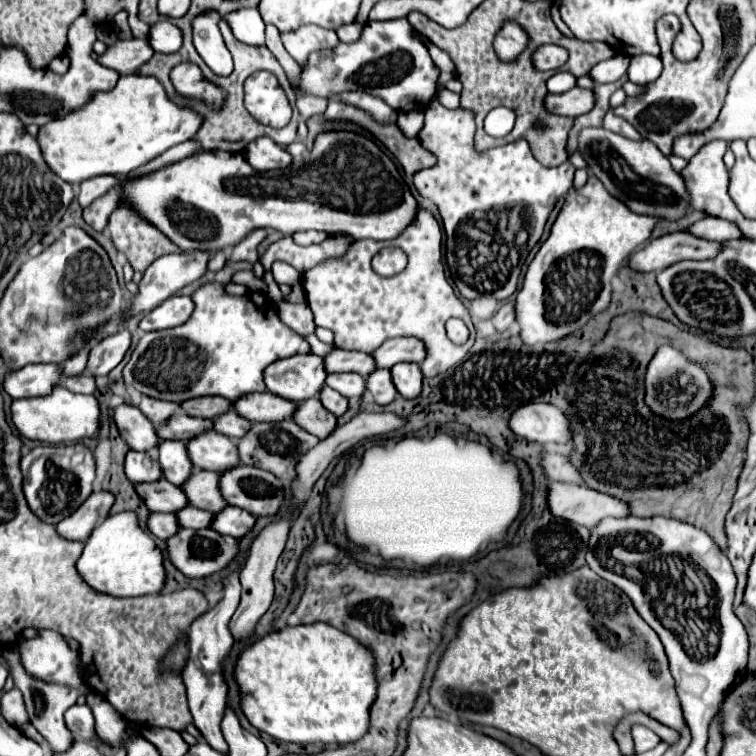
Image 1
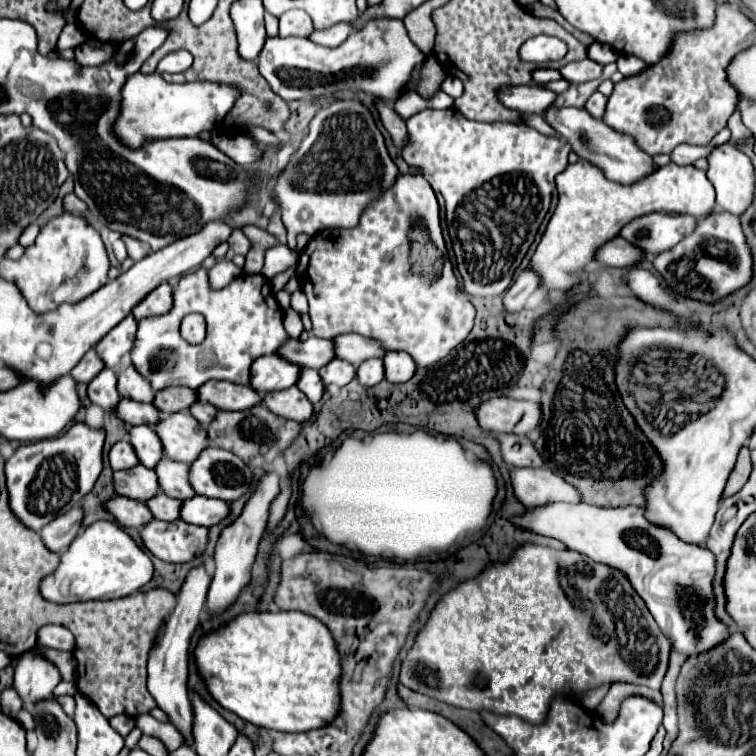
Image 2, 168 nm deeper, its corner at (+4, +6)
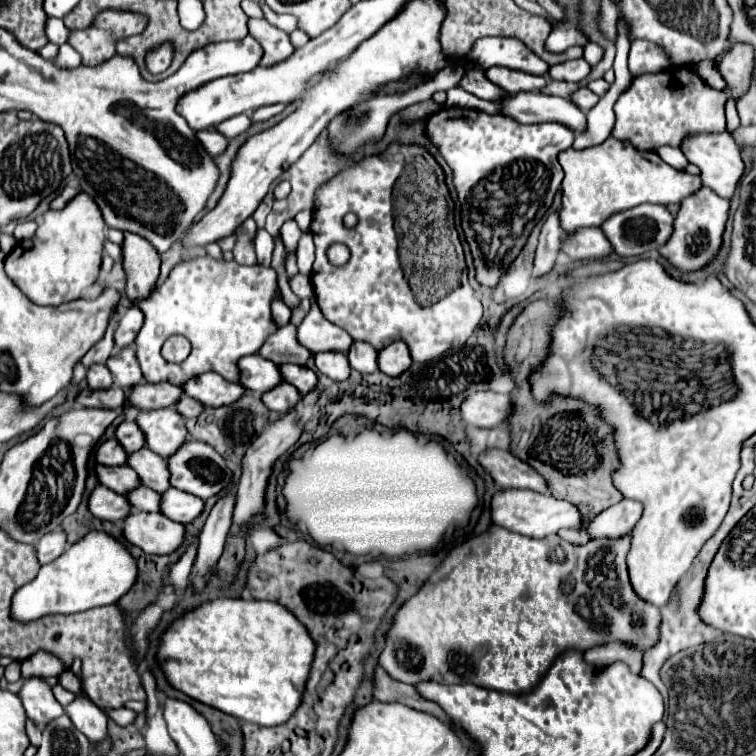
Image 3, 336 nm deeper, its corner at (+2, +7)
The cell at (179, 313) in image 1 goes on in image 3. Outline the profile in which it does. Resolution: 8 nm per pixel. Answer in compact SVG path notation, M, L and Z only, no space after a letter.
M126 232L122 242L122 266L126 274L124 290L130 300L148 298L160 274L160 254L156 248L148 240L142 240L142 236Z

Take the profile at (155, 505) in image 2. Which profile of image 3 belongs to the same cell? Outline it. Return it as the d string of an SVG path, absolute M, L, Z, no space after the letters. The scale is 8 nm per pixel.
M138 486L138 488L134 488L134 492L126 494L126 500L130 502L130 506L134 510L160 512L160 494L154 492L154 490L150 490L150 488Z

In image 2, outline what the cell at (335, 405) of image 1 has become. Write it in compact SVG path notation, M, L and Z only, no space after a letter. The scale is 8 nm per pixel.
M302 369L300 373L300 383L298 387L304 391L304 395L312 401L312 403L318 403L322 397L324 397L324 383L318 375L316 369Z

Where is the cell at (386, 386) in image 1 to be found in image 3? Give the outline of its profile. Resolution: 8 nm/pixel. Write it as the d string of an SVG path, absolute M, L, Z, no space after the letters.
M354 340L354 344L350 346L348 362L354 370L362 372L362 374L372 374L374 370L378 370L378 356L376 356L376 348L370 348L370 344L362 342L362 340Z

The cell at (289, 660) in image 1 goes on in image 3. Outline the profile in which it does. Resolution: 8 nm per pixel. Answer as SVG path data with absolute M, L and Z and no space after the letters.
M218 598L172 620L160 634L156 660L166 682L188 698L238 720L278 726L302 700L314 648L314 640L288 608L264 600Z

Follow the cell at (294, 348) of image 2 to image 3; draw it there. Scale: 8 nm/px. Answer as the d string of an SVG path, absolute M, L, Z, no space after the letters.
M286 324L278 332L270 334L266 338L266 344L258 350L258 354L274 364L300 364L304 366L306 360L310 358L310 350L306 350L298 340L296 340L296 326Z

